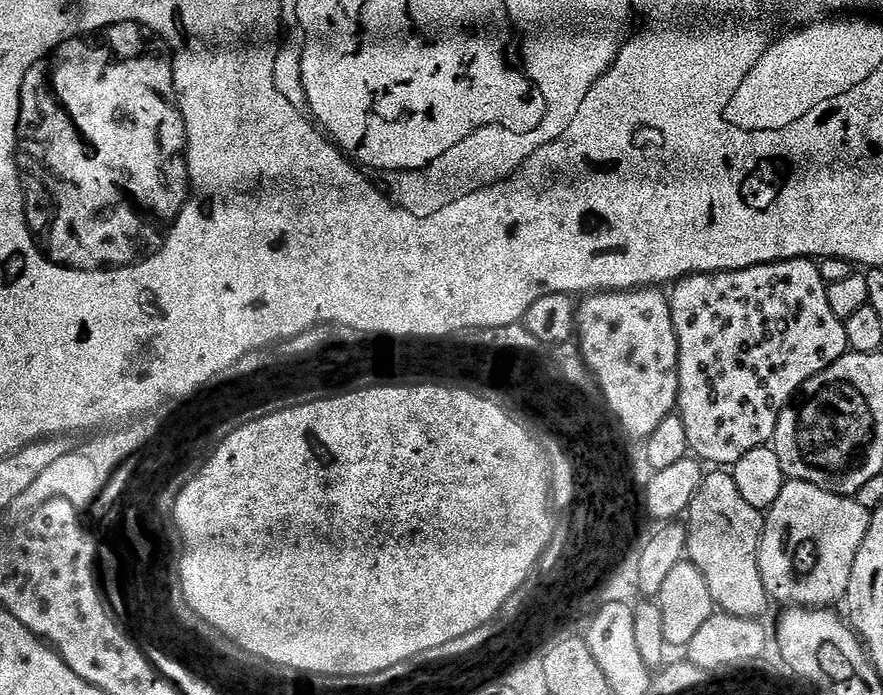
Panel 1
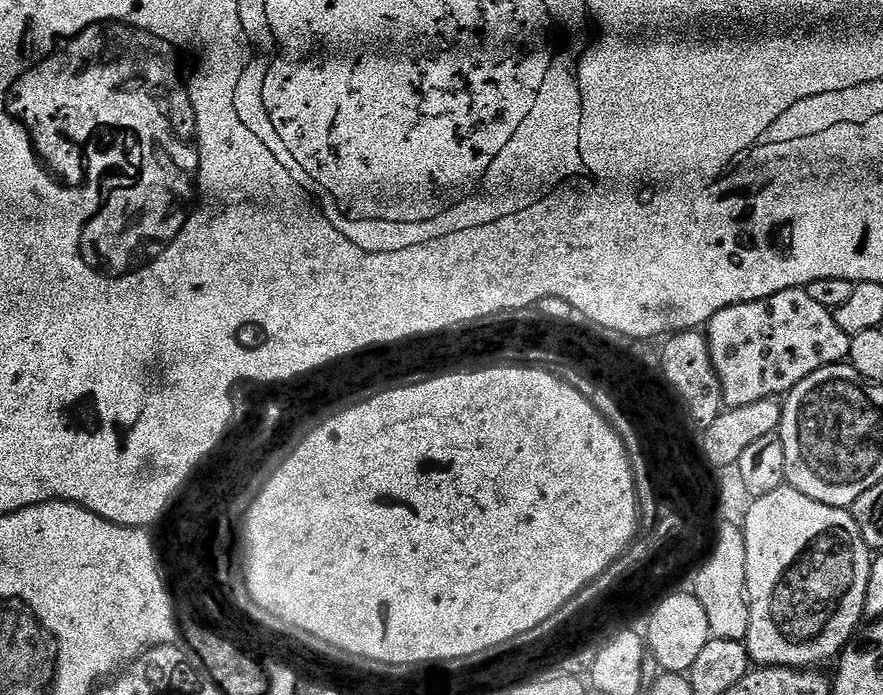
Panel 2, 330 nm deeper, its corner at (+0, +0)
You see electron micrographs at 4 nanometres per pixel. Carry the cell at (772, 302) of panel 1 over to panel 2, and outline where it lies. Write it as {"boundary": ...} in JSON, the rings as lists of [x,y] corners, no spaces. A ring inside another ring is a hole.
{"boundary":[[[791,288],[754,302],[726,306],[726,310],[718,310],[718,314],[708,320],[706,335],[728,408],[741,408],[754,402],[783,397],[795,384],[802,382],[802,378],[814,374],[814,370],[847,361],[852,341],[852,337],[838,326],[833,309],[821,306],[810,298],[807,288]]]}

